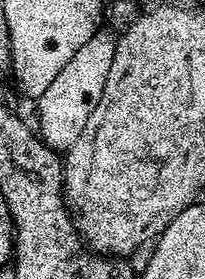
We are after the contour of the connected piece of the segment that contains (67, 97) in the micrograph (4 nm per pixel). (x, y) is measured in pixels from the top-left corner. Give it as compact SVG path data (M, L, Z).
M105 31L95 33L92 39L72 55L72 59L61 68L59 75L52 79L47 90L36 99L39 136L55 152L66 152L76 143L77 136L84 131L89 116L103 94L104 83L107 82L112 61L115 59L116 45L115 38L110 37Z

